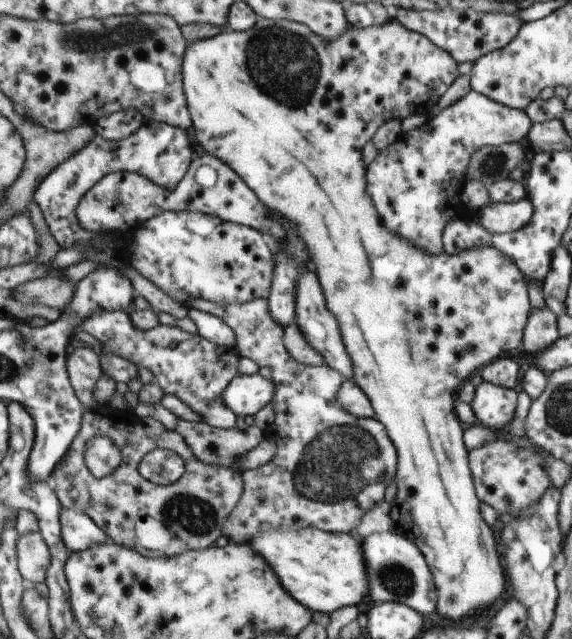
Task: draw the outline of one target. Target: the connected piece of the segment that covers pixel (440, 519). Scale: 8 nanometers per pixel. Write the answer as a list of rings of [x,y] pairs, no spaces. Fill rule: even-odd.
[[[257,17],[255,26],[246,31],[227,30],[212,38],[188,43],[182,58],[183,93],[198,144],[204,148],[204,152],[217,157],[225,165],[229,165],[245,181],[245,184],[253,189],[261,203],[289,223],[297,236],[304,240],[312,271],[315,274],[318,272],[318,282],[322,286],[326,308],[336,319],[344,350],[350,359],[352,371],[350,380],[366,395],[374,408],[374,414],[376,414],[374,418],[386,424],[386,428],[390,428],[390,436],[394,436],[394,444],[398,444],[398,476],[395,476],[397,491],[392,503],[394,506],[390,512],[391,519],[394,520],[395,531],[413,541],[425,557],[437,587],[436,613],[454,623],[460,622],[460,618],[464,616],[470,616],[470,614],[476,614],[488,608],[492,602],[496,602],[496,598],[504,590],[504,570],[496,554],[492,532],[484,524],[478,512],[479,500],[476,500],[475,488],[472,488],[473,479],[470,476],[471,470],[468,470],[466,444],[462,444],[462,428],[452,412],[452,400],[454,400],[456,386],[462,380],[466,381],[474,370],[478,370],[478,366],[492,363],[498,356],[498,352],[504,354],[520,346],[520,336],[522,336],[522,328],[525,328],[524,322],[528,314],[528,286],[521,270],[514,264],[512,258],[494,246],[464,249],[453,255],[444,251],[431,255],[394,231],[382,226],[383,222],[378,222],[380,218],[372,206],[373,200],[366,194],[366,166],[362,158],[365,144],[373,138],[381,123],[392,119],[402,120],[411,114],[428,113],[430,108],[437,104],[437,100],[456,80],[458,72],[456,72],[456,62],[453,56],[450,56],[445,49],[438,48],[429,38],[407,29],[396,20],[389,20],[375,27],[361,29],[348,27],[340,39],[325,41],[305,24],[297,21],[279,19],[278,22],[274,22],[272,19]]]

